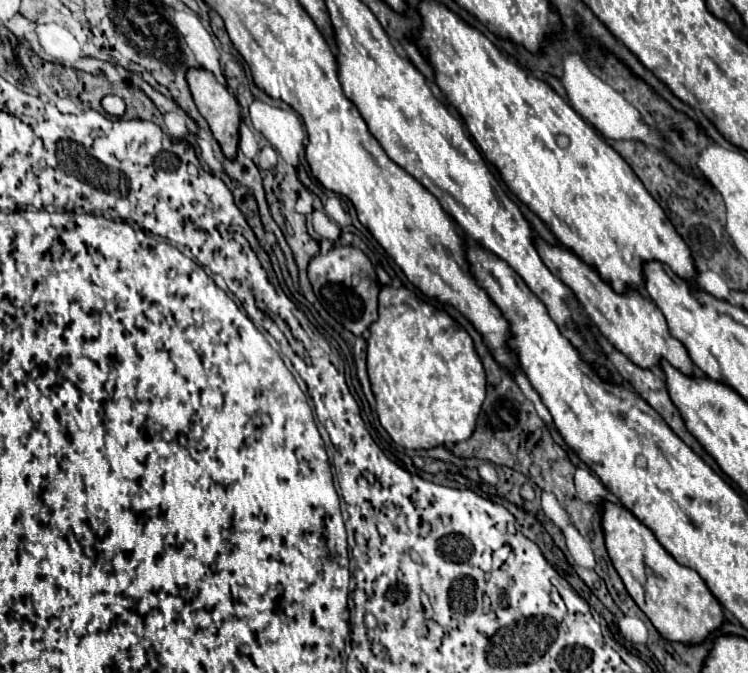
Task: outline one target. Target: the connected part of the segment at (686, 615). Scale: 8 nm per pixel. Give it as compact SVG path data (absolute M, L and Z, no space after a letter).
M603 503L603 533L613 567L621 575L637 607L649 617L663 639L697 645L725 623L723 609L697 571L677 563L655 539L655 535L635 519L625 507Z

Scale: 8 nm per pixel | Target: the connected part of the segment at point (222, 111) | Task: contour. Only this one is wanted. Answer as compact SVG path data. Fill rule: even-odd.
M189 67L185 79L187 79L187 85L191 89L191 95L195 99L199 113L207 119L207 123L213 131L213 137L221 145L223 153L229 159L233 159L233 155L237 151L237 143L239 143L239 121L241 121L241 107L239 107L237 99L229 93L229 89L211 71L207 71L203 67Z

